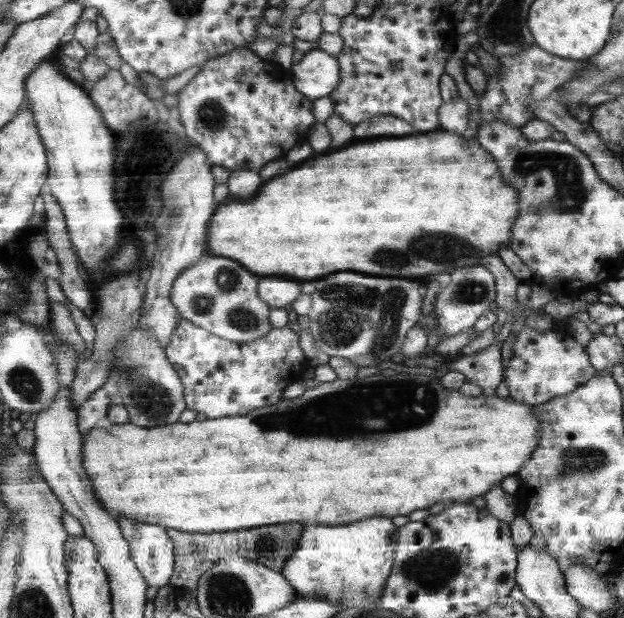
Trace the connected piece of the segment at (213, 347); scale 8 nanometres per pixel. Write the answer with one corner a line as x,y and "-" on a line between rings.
181,319
166,352
182,378
187,409
204,413
210,419
244,416
252,410
278,403
284,389
302,380
309,367
300,333
290,327
272,328
264,337
240,343
218,337

